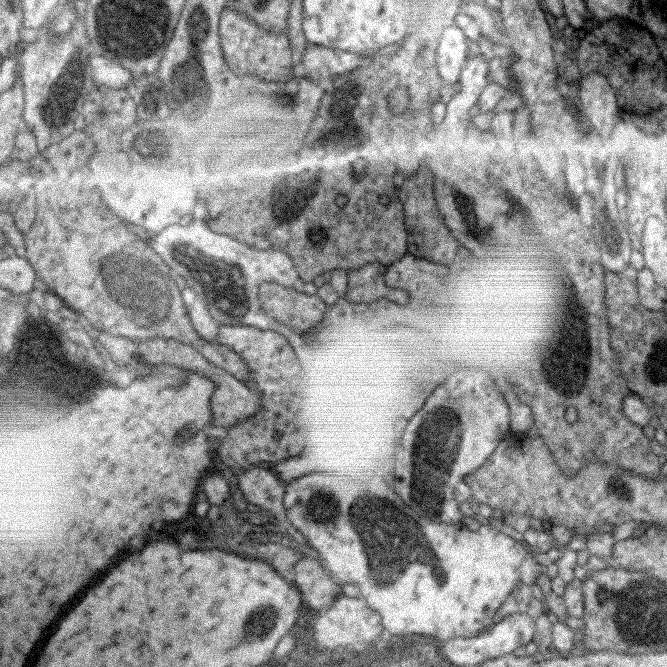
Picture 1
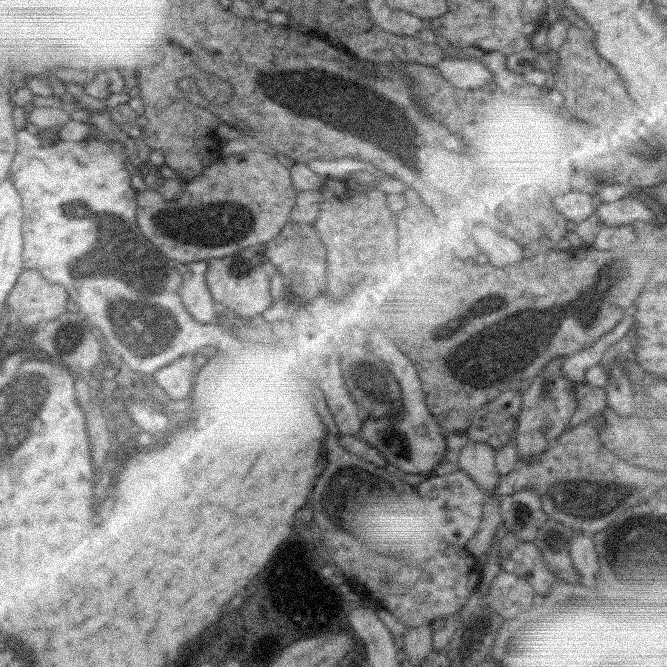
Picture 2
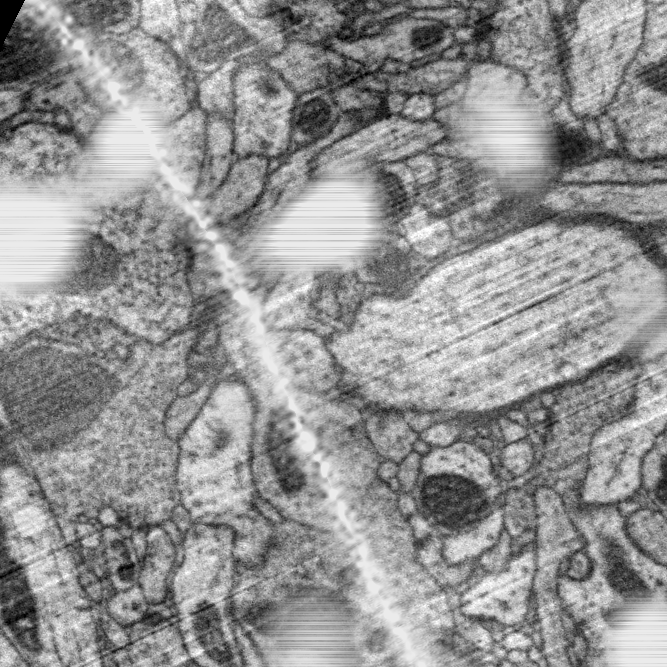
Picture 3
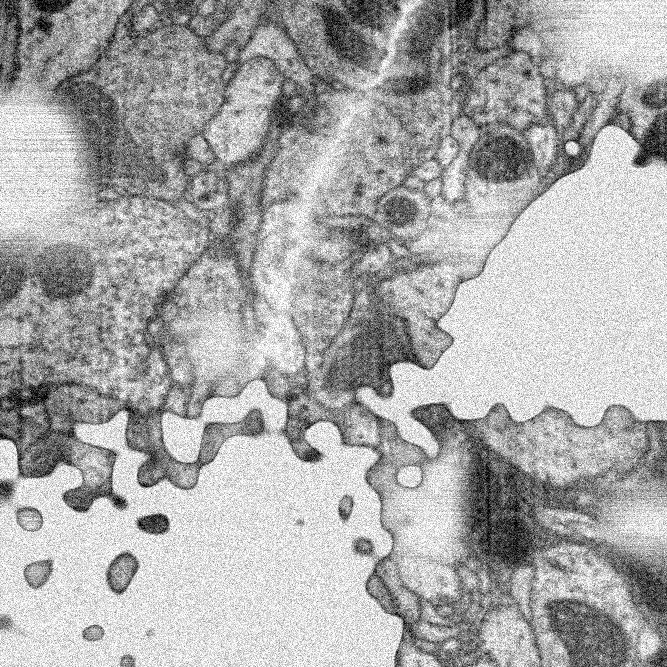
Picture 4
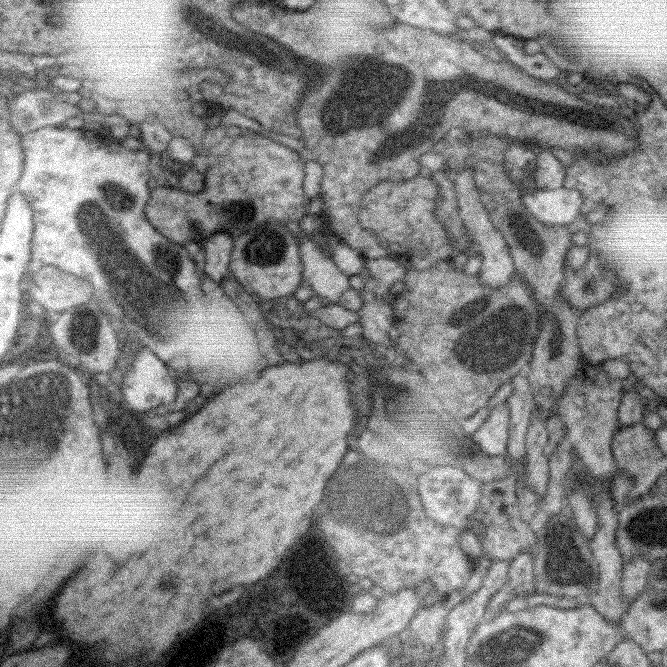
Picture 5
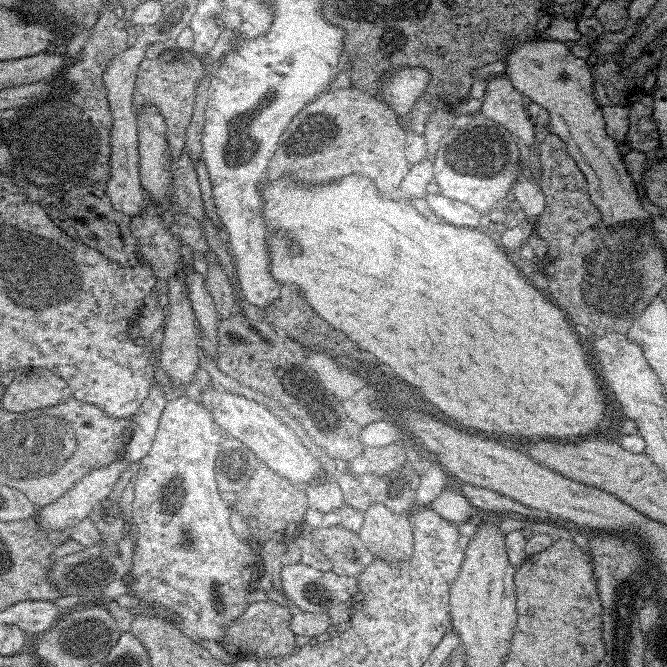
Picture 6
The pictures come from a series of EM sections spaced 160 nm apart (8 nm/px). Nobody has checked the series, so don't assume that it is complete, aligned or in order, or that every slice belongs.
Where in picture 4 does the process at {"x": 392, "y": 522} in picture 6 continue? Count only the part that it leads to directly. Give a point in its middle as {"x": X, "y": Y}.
{"x": 435, "y": 583}

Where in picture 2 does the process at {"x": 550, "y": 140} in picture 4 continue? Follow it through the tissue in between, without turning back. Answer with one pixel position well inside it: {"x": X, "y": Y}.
{"x": 194, "y": 292}

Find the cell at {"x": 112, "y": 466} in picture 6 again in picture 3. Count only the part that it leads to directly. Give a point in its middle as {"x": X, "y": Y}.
{"x": 158, "y": 18}

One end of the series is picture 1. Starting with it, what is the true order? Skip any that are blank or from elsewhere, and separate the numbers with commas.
1, 2, 5, 4, 3, 6

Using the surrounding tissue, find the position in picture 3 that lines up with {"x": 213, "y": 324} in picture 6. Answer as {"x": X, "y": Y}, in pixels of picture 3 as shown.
{"x": 244, "y": 256}

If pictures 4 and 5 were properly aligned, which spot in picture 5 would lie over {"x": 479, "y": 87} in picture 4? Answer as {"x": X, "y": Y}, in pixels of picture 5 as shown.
{"x": 282, "y": 166}

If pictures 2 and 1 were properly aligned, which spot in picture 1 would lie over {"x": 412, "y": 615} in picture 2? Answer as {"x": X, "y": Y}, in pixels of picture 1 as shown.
{"x": 38, "y": 247}

